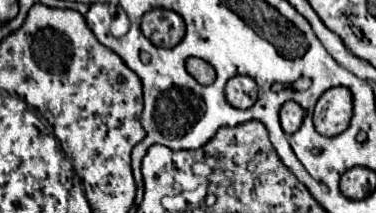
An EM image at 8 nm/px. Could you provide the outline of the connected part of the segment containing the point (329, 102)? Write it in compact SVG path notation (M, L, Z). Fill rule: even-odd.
M333 87L319 97L313 113L313 123L321 135L335 137L349 127L351 117L353 117L351 91L347 87Z

